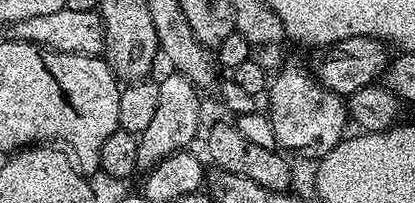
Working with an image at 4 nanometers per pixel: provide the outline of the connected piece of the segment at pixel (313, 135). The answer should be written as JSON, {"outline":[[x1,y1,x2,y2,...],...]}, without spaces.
{"outline":[[288,64,280,72,280,77,273,79,270,84,270,91,267,93,266,100,272,103,270,109,270,117,274,126,274,136,281,149,289,148,294,154,304,154,307,148,316,148,320,144,319,151,321,153,334,150,340,145,341,140,345,139,346,132,344,127,349,127,350,117,348,114,348,106,345,97,339,96,331,92,329,88,325,88,315,75,310,74,300,64]]}

